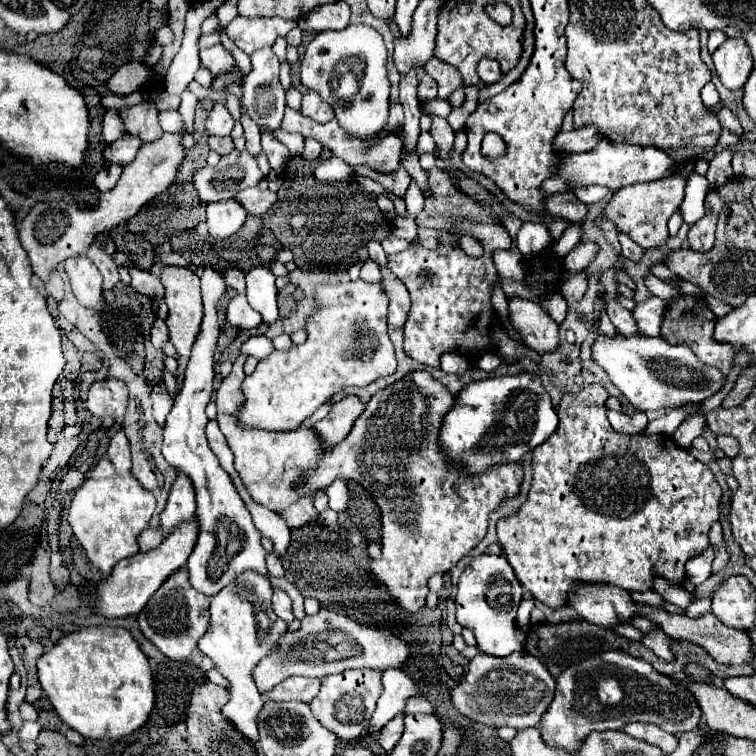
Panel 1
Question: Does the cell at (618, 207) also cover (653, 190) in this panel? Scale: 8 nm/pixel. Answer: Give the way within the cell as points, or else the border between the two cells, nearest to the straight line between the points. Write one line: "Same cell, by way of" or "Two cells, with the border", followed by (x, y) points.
Same cell, by way of (635, 203)

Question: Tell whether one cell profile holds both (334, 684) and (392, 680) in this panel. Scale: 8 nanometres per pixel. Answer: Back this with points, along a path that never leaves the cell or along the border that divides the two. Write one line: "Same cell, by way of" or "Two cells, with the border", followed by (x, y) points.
Two cells, with the border (361, 739), (361, 734), (364, 734), (364, 731), (368, 728), (368, 723), (371, 721), (378, 699), (383, 691), (381, 682), (382, 672)

